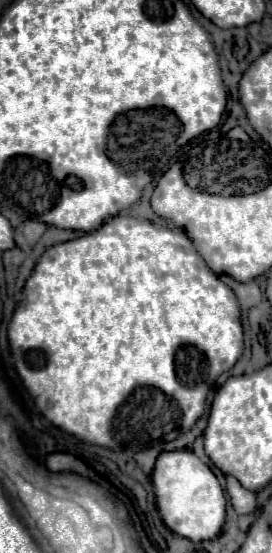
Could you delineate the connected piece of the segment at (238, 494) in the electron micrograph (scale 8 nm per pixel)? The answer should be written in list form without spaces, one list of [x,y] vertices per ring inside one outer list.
[[[234,476],[226,478],[226,490],[228,490],[230,502],[238,514],[250,514],[256,510],[256,494],[242,488]]]

